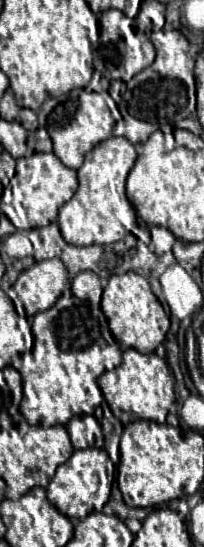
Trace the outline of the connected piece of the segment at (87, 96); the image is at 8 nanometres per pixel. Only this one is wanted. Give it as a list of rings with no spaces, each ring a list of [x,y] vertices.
[[[84,88],[46,98],[38,110],[38,120],[42,120],[42,126],[48,130],[54,142],[54,154],[72,170],[78,170],[82,166],[86,152],[112,136],[112,128],[120,118],[120,111],[107,91],[86,92]]]

